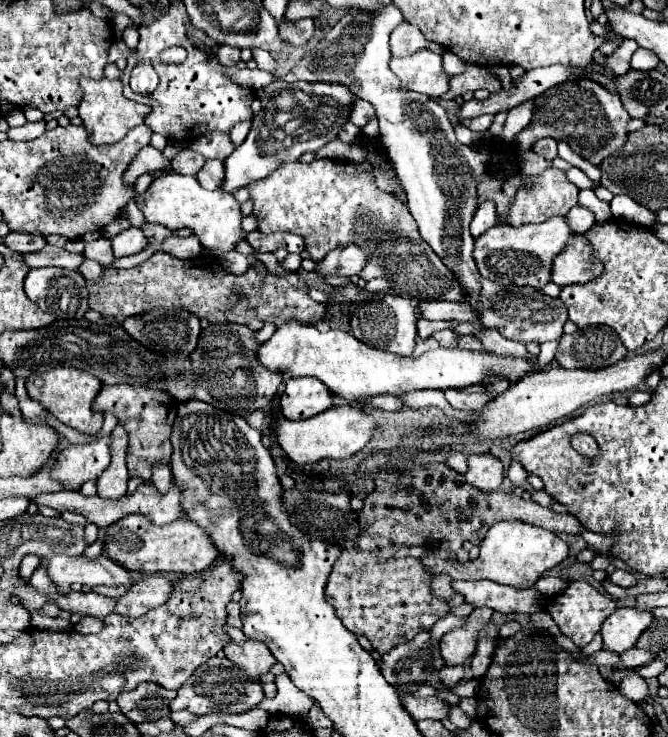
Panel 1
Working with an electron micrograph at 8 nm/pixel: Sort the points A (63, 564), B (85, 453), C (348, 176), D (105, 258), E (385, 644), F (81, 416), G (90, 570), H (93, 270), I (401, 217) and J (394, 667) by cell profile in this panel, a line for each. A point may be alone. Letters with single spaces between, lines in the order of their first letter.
A G
B
C I
D
E
F
H
J

